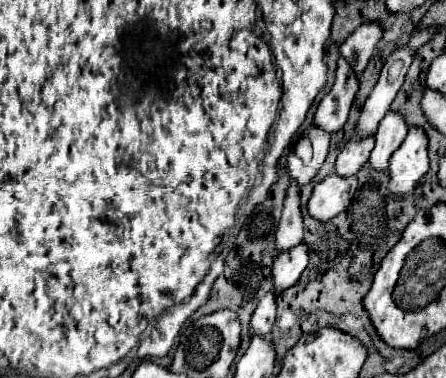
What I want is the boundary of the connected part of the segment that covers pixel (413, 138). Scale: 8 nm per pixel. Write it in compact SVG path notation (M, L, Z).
M410 128L402 146L390 158L390 182L388 192L392 198L406 198L422 176L428 172L428 140L420 128Z

